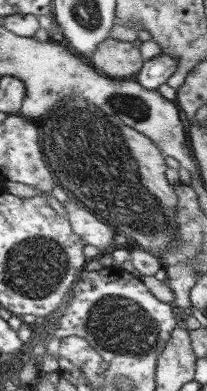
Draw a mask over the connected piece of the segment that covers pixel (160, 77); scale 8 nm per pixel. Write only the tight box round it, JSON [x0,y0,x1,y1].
[134,54,178,90]

